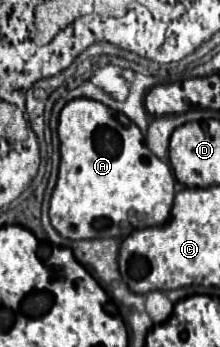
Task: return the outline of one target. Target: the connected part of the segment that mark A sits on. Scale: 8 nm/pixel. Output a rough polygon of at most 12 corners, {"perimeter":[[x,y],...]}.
{"perimeter":[[93,99],[59,113],[49,203],[65,239],[169,219],[175,177]]}

